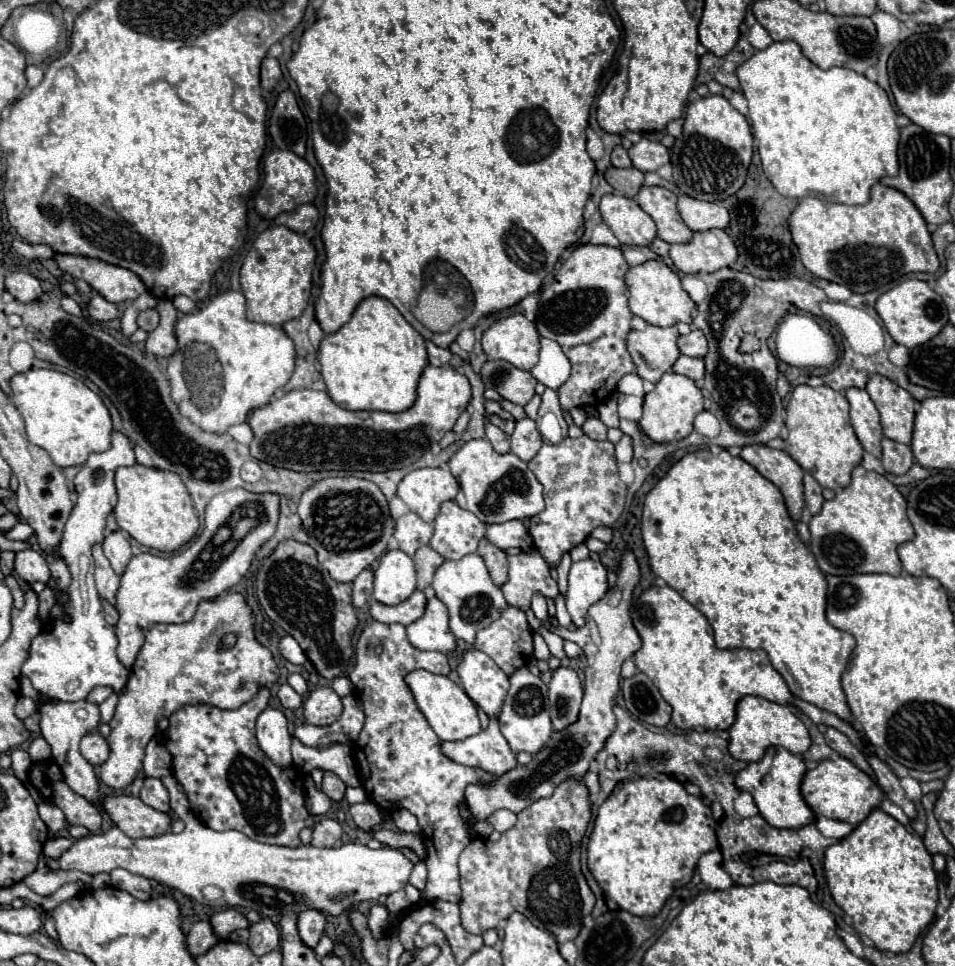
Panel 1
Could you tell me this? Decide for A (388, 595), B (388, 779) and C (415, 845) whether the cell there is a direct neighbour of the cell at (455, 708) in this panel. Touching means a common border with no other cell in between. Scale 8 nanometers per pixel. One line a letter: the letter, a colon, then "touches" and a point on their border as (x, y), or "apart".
A: apart
B: touches (415, 698)
C: apart

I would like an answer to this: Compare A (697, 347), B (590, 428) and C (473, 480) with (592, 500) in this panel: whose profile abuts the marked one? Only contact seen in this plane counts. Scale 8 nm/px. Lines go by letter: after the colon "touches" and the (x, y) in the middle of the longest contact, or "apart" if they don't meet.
A: apart
B: touches (594, 439)
C: touches (542, 490)

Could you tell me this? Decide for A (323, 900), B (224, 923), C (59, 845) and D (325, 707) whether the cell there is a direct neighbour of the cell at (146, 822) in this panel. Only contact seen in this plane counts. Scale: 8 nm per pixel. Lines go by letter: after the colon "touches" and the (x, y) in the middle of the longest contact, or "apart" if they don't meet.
A: touches (137, 838)
B: apart
C: apart
D: apart

